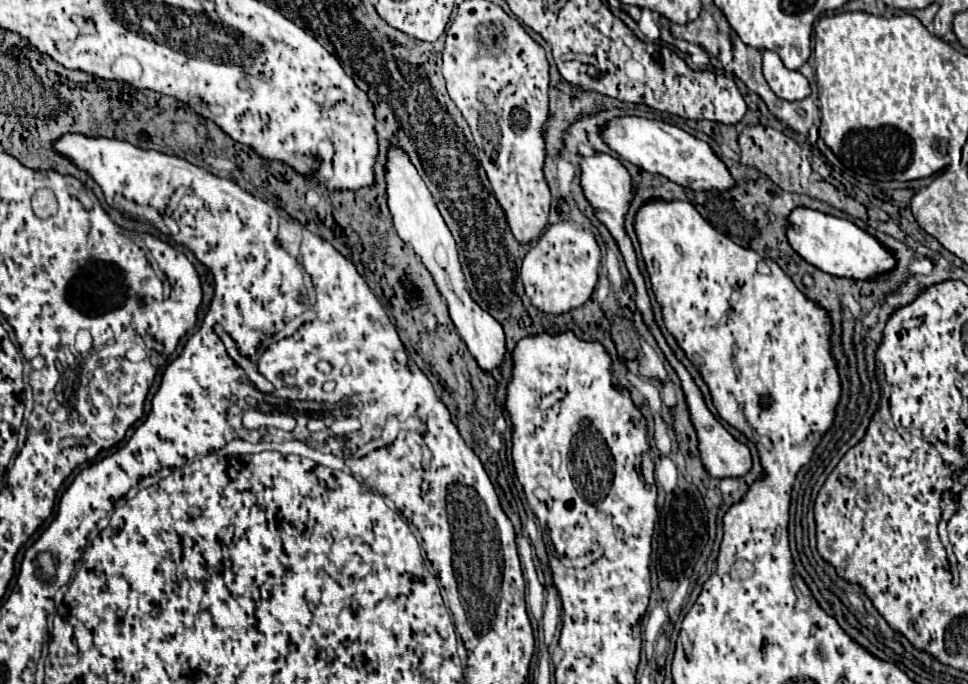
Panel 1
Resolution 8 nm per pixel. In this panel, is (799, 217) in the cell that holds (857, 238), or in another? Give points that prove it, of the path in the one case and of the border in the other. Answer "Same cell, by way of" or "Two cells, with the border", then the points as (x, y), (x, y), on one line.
Same cell, by way of (830, 239), (808, 219)

